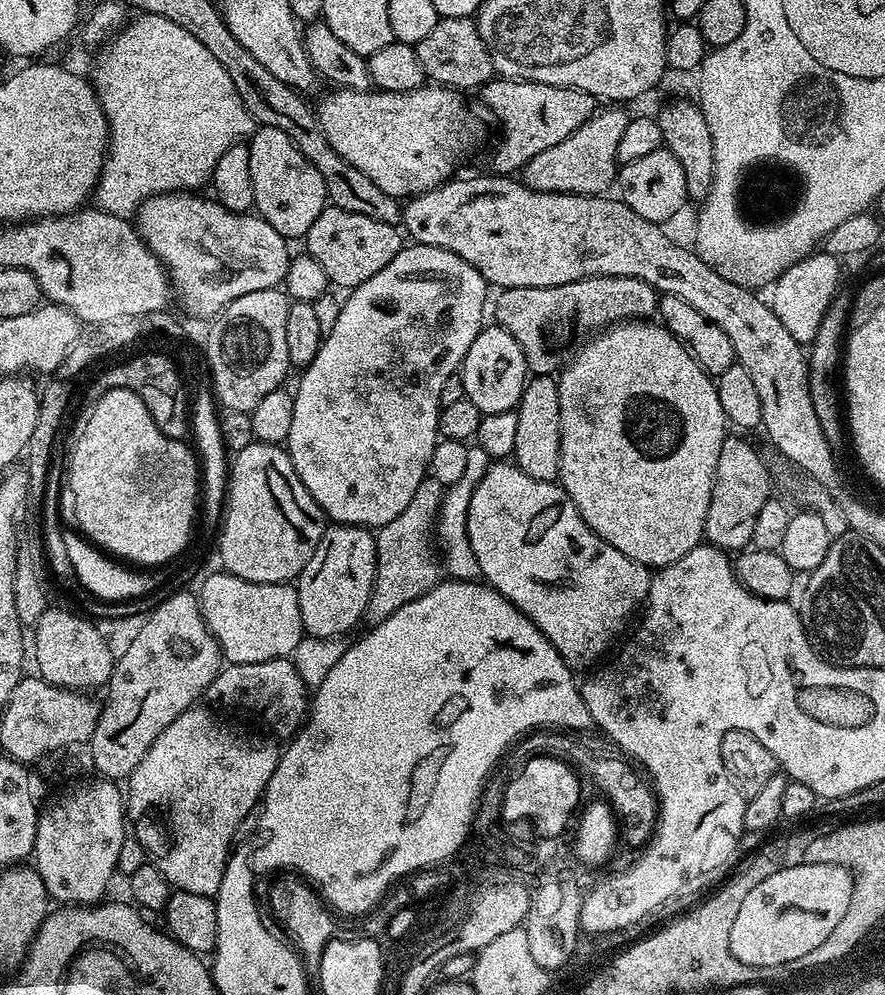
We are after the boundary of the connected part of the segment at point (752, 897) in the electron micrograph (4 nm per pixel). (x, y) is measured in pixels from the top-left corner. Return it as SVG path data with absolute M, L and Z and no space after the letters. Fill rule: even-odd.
M799 864L786 870L778 870L771 878L760 880L750 894L742 901L740 920L734 921L732 927L732 948L740 960L748 960L748 964L775 964L778 968L786 964L795 965L802 957L821 946L826 938L830 938L830 930L842 922L846 910L850 906L854 877L842 865Z

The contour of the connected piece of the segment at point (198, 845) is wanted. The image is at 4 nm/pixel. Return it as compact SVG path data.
M200 707L185 710L154 738L126 781L126 806L134 806L136 800L138 822L152 822L161 816L154 822L160 844L146 852L171 887L215 897L234 848L234 832L246 814L257 811L281 749L276 748L275 739L239 732L223 724L211 707Z

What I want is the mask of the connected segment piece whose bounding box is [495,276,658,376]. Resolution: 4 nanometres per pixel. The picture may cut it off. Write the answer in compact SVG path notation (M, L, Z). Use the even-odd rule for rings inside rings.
M591 276L585 280L566 282L562 286L505 288L499 295L495 323L505 328L514 342L518 342L529 373L538 376L549 375L557 367L555 358L548 353L548 340L544 332L560 332L571 324L603 330L621 322L651 317L651 312L653 315L658 308L656 289L629 276Z

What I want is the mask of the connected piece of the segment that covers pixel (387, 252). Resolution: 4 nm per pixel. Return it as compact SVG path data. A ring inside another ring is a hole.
M326 206L318 218L314 218L314 226L310 226L306 237L307 255L314 258L326 270L329 285L336 284L343 290L351 290L362 282L374 278L382 266L386 266L400 253L402 232L397 225L378 222L374 218L366 218L366 214L350 214L350 210L342 210Z

